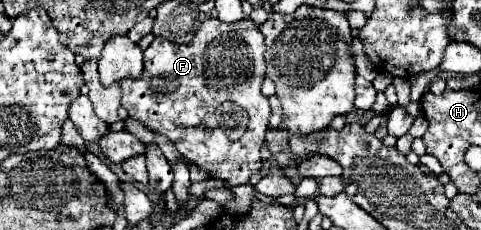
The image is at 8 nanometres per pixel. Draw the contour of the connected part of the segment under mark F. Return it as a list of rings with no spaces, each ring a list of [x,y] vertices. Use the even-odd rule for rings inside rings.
[[[206,18],[198,30],[198,34],[192,38],[190,44],[174,44],[166,38],[154,38],[154,42],[144,50],[144,74],[140,78],[124,78],[120,82],[122,86],[122,106],[128,110],[130,118],[140,120],[146,128],[150,128],[156,134],[166,136],[174,142],[176,150],[198,168],[204,168],[212,178],[224,180],[228,186],[240,186],[250,180],[252,174],[260,172],[262,158],[260,148],[264,144],[264,134],[268,130],[268,116],[270,116],[270,104],[268,98],[260,92],[266,64],[264,64],[264,36],[260,34],[256,22],[252,18],[244,18],[240,22],[224,24],[218,18]],[[222,102],[234,102],[242,106],[248,116],[248,128],[244,136],[236,142],[232,142],[220,126],[214,122],[214,110]],[[204,128],[212,128],[212,134],[206,136]]]

